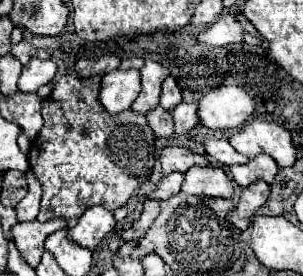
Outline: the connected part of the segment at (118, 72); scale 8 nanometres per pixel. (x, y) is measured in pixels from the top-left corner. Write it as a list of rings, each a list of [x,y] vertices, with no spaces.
[[[113,69],[103,75],[99,99],[107,111],[121,113],[131,107],[141,91],[141,77],[137,69]]]

